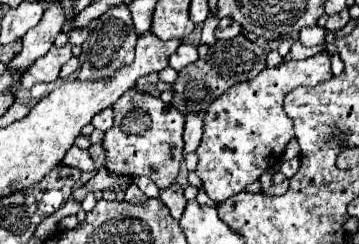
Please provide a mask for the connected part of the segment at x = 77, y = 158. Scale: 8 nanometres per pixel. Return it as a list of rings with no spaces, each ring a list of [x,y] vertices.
[[[72,146],[72,148],[68,150],[68,154],[64,156],[62,164],[74,166],[74,168],[78,168],[80,172],[92,172],[92,170],[96,170],[96,168],[94,168],[94,162],[92,162],[92,158],[90,158],[90,154],[88,154],[86,150],[76,148],[76,146]]]

